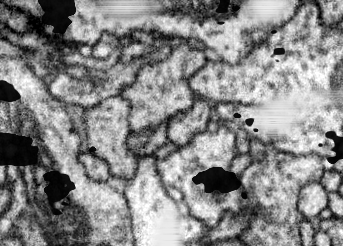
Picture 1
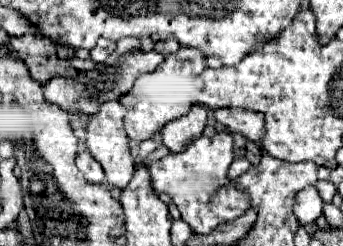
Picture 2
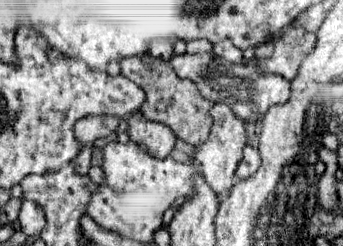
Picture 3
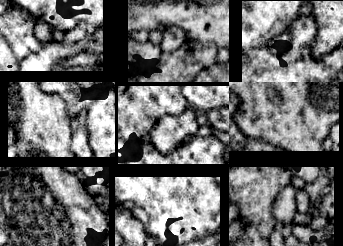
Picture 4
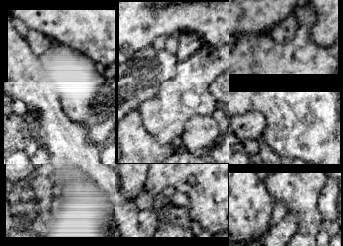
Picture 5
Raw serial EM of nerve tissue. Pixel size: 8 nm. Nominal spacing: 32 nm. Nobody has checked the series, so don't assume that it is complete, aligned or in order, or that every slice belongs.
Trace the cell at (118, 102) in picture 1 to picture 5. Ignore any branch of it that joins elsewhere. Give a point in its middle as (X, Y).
(140, 154)

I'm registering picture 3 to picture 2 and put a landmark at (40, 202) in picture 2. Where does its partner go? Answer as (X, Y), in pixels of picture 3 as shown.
(300, 197)

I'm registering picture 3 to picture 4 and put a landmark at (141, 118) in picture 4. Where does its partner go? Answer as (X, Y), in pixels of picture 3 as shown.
(183, 123)

